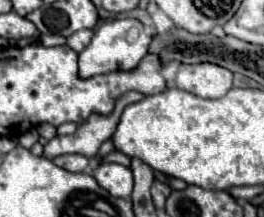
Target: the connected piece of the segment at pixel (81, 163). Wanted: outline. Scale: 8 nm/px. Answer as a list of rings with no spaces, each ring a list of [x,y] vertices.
[[[59,155],[53,159],[55,165],[67,169],[67,171],[85,171],[89,165],[89,159],[85,155]]]

